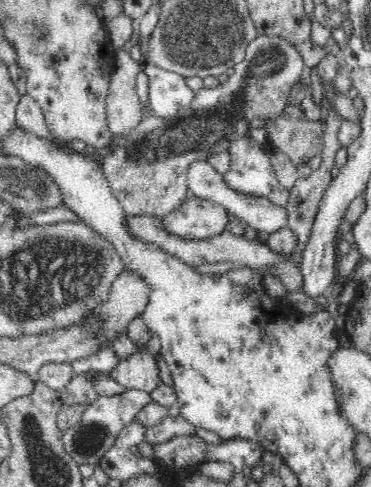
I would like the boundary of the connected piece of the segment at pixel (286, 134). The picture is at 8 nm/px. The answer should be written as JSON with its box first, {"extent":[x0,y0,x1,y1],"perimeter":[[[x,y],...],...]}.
{"extent":[267,105,323,165],"perimeter":[[[287,105],[282,114],[274,117],[274,123],[268,125],[267,137],[275,149],[284,152],[296,165],[308,164],[312,157],[323,150],[323,125],[319,120],[310,121],[300,105]]]}

